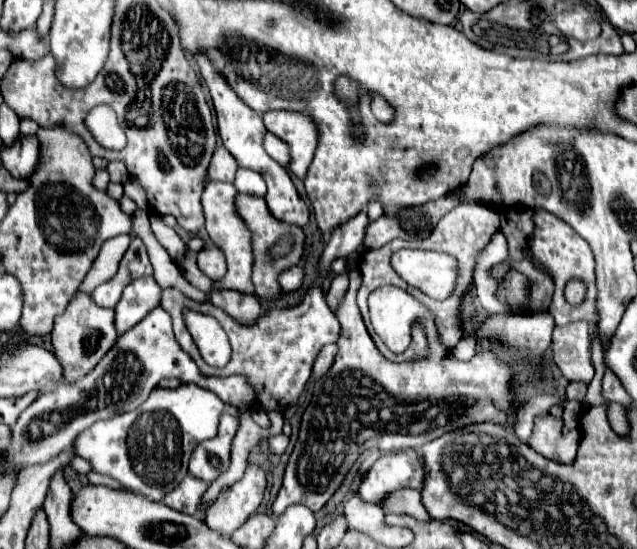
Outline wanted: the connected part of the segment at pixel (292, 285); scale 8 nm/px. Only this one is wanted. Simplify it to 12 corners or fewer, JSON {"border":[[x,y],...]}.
{"border":[[300,266],[286,270],[282,290],[296,292],[302,288],[304,270]]}

